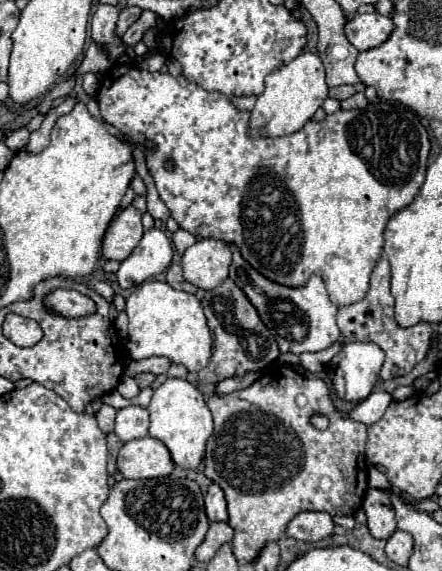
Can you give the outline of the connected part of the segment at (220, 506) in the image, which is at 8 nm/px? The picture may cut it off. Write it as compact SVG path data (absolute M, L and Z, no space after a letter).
M213 483L205 493L205 513L209 521L227 521L229 517L223 489L217 483Z

